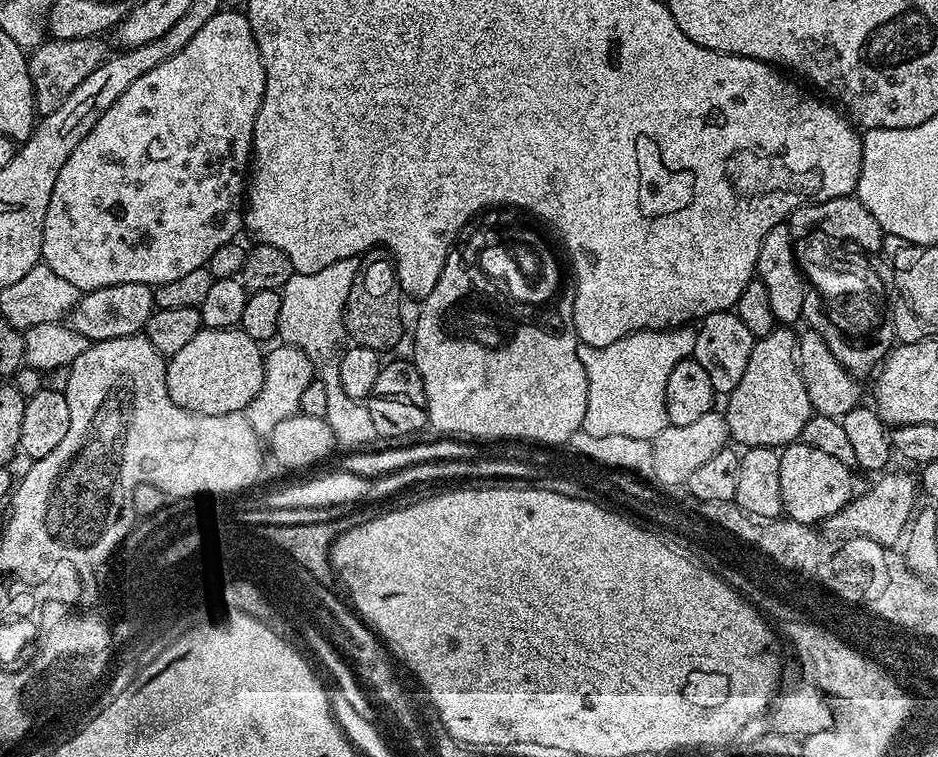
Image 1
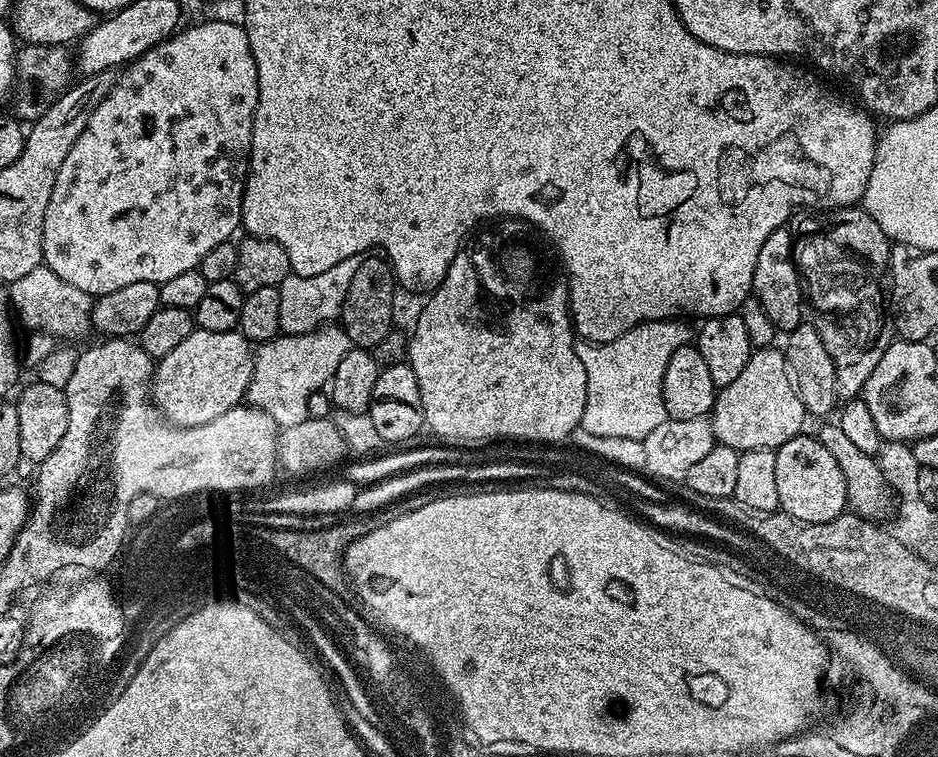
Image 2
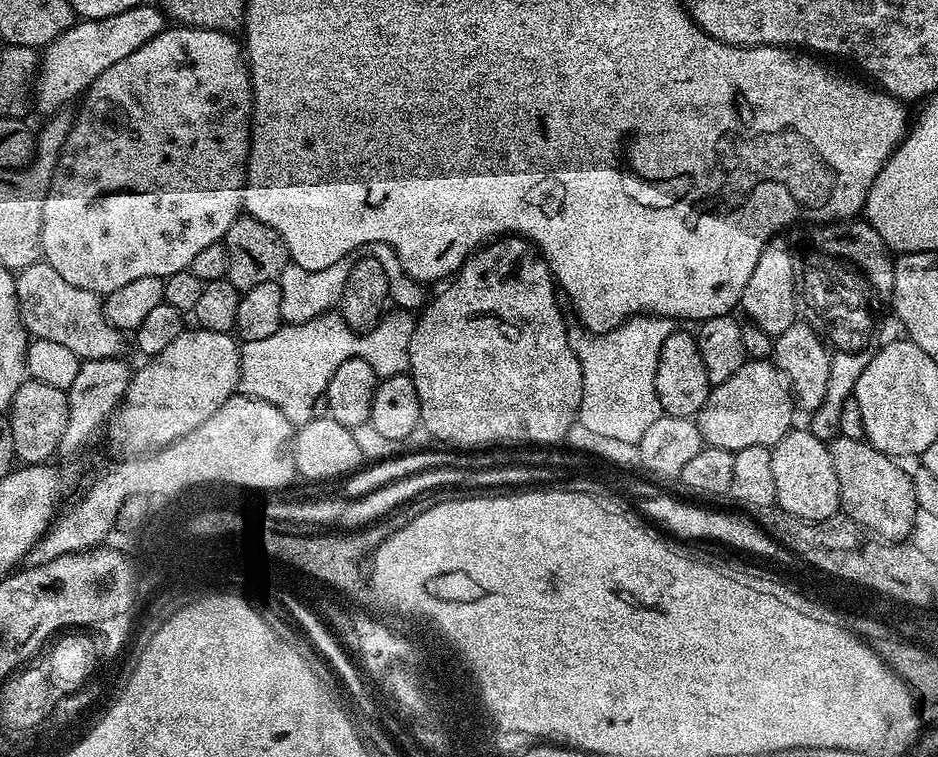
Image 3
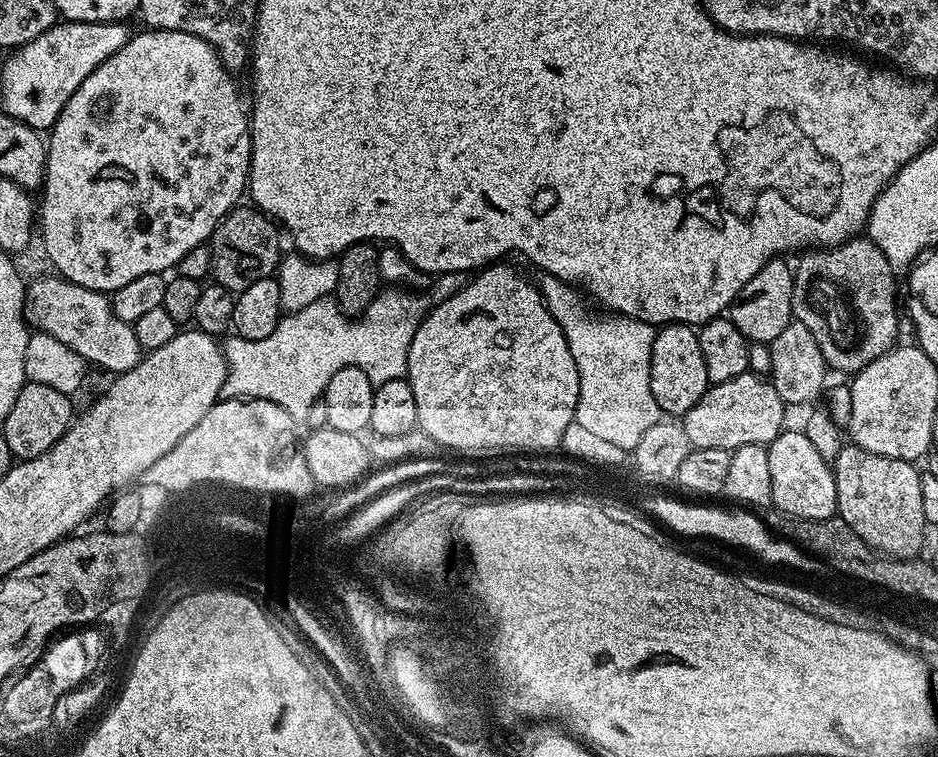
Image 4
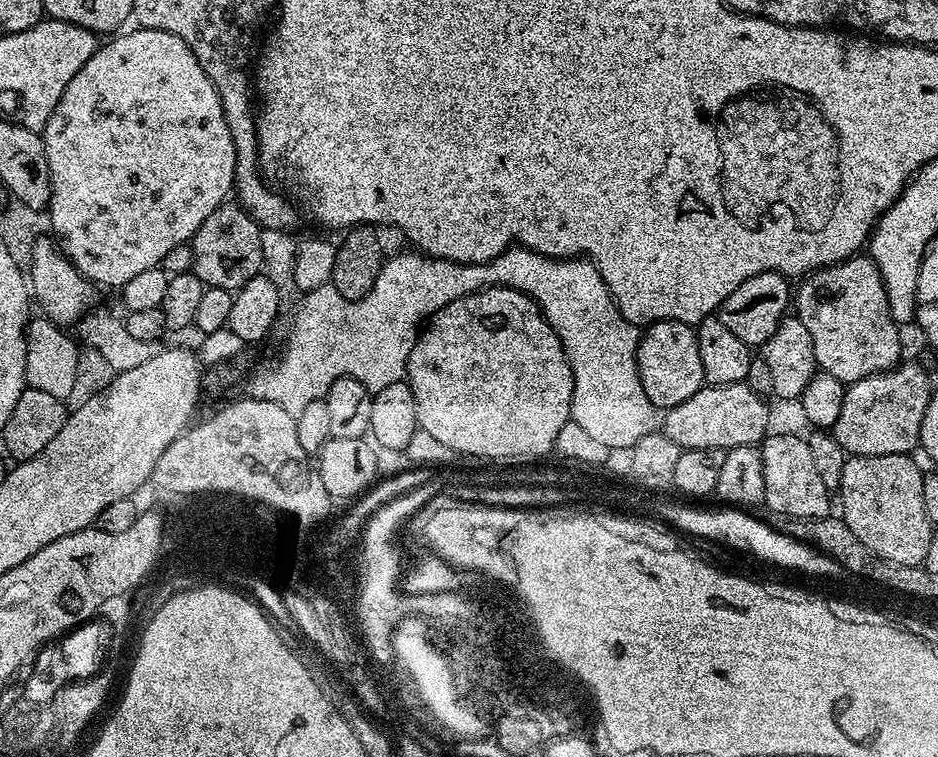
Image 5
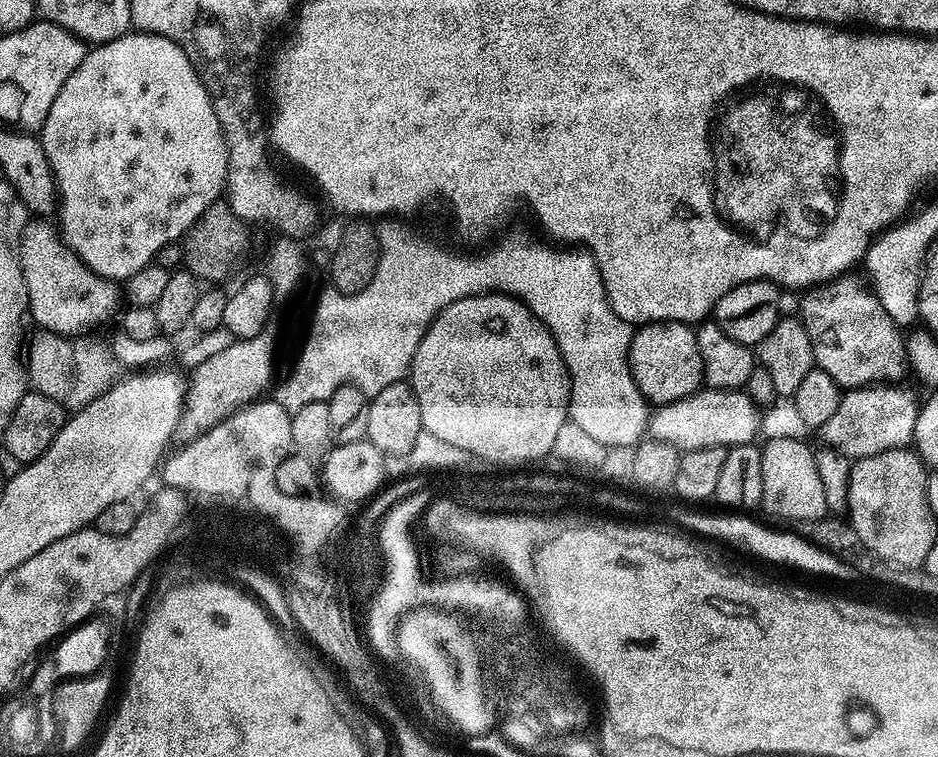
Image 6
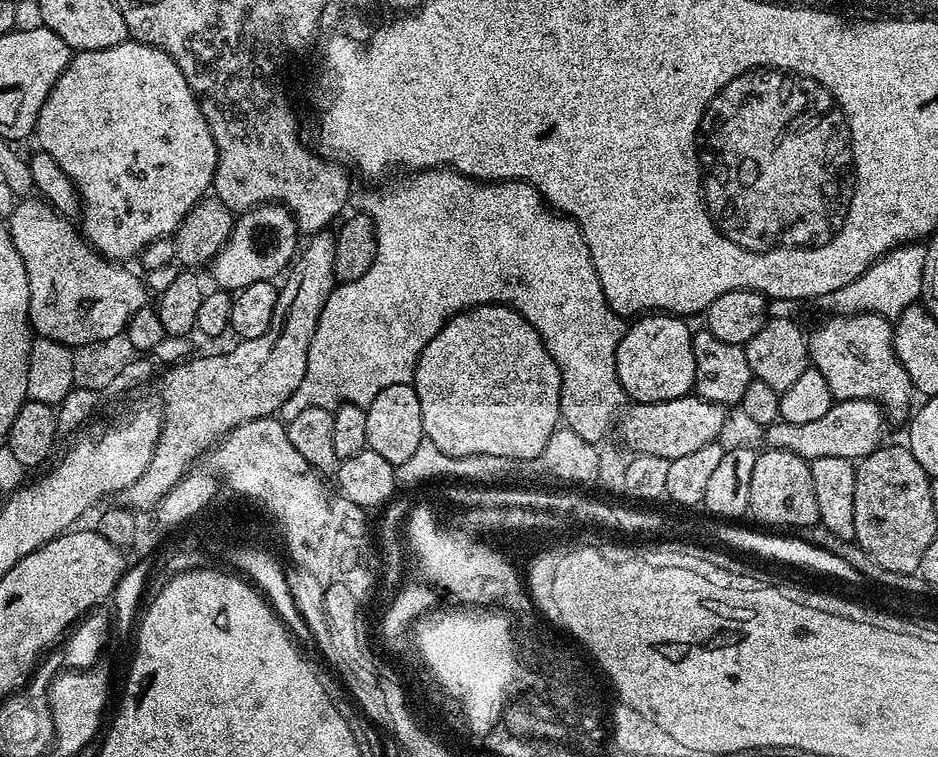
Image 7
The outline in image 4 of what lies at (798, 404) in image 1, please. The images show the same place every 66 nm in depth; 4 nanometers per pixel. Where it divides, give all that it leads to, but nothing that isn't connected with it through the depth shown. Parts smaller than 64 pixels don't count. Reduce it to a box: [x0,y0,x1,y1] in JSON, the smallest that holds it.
[682,371,786,448]

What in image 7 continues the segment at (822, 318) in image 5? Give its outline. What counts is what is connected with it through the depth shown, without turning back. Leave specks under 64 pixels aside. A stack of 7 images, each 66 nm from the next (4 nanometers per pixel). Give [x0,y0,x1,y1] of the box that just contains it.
[807,312,914,421]

